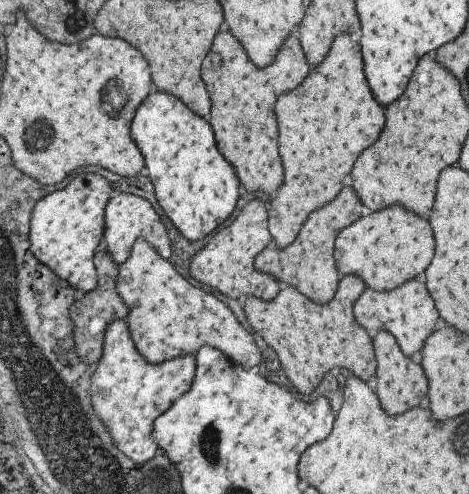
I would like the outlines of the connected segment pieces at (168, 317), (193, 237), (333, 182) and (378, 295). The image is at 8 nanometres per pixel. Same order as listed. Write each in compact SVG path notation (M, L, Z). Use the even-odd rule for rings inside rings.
M143 237L133 241L128 256L118 265L116 289L127 307L124 321L135 350L145 362L159 364L195 352L205 344L207 348L211 346L217 352L223 352L229 364L241 364L241 368L253 368L262 362L251 331L241 326L223 302L189 284ZM201 330L205 336L211 334L213 338L199 338Z
M152 90L134 112L130 122L130 135L144 158L144 167L147 168L160 210L181 236L195 242L210 234L217 226L221 226L233 212L242 188L239 188L241 185L235 178L235 172L229 162L225 162L223 156L217 152L209 124L203 118L195 116L187 106L183 106L181 100Z
M349 34L335 36L325 60L293 92L279 96L275 102L283 184L271 200L267 226L279 248L285 248L297 236L301 222L311 210L335 198L357 154L377 140L383 126L383 108L367 88L359 46Z
M409 280L389 292L373 292L373 290L365 288L363 294L353 304L353 314L355 314L355 320L365 330L371 330L371 328L384 330L395 336L397 346L405 356L411 356L421 350L423 340L427 338L429 332L433 332L435 320L437 320L437 310L433 308L433 302L431 302L425 286L417 280Z

